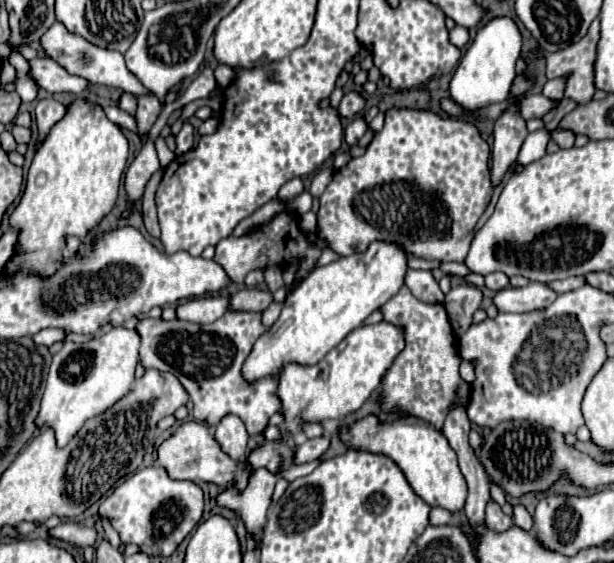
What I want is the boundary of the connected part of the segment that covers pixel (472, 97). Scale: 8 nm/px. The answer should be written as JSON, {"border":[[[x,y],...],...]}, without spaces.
{"border":[[[494,16],[478,28],[472,44],[468,44],[458,68],[450,80],[450,96],[466,110],[476,110],[510,96],[516,78],[516,60],[522,50],[522,34],[510,16]]]}

